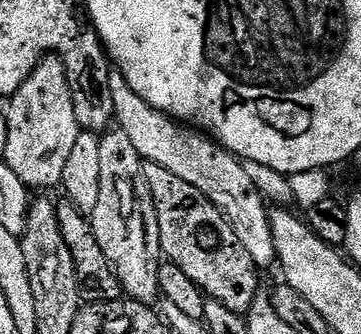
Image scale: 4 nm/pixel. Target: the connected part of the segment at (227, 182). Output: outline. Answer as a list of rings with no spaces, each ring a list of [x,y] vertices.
[[[117,70],[111,73],[109,90],[113,94],[118,127],[129,134],[143,161],[165,166],[165,170],[177,174],[177,178],[185,178],[189,186],[197,186],[197,190],[201,190],[201,194],[205,194],[205,198],[209,198],[209,202],[216,204],[223,212],[223,217],[233,226],[237,238],[241,238],[241,246],[249,250],[249,258],[253,258],[256,268],[266,270],[270,264],[274,265],[277,257],[269,204],[258,192],[252,179],[245,174],[239,157],[215,143],[210,136],[149,106],[149,102],[134,92]]]

